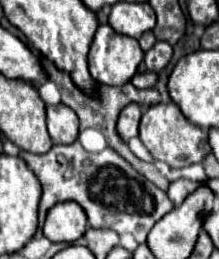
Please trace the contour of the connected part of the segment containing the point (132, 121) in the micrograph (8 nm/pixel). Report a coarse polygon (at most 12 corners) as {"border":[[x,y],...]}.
{"border":[[128,104],[118,116],[118,136],[138,136],[142,108]]}

